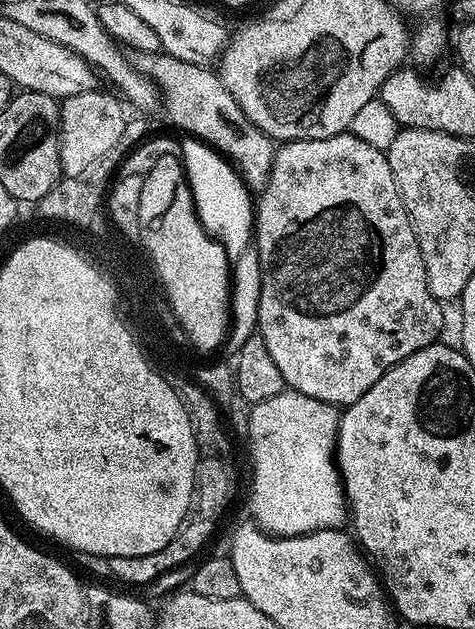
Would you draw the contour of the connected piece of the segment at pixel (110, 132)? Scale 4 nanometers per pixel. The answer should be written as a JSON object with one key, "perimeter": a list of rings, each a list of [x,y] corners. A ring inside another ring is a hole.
{"perimeter":[[[94,87],[91,91],[83,91],[61,101],[61,171],[64,176],[85,176],[92,165],[98,165],[103,155],[111,151],[119,135],[123,135],[126,106],[116,92],[108,92]]]}

